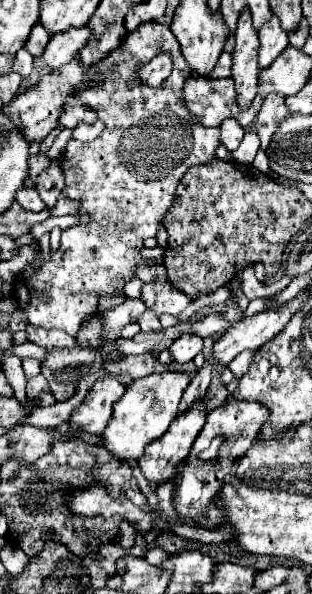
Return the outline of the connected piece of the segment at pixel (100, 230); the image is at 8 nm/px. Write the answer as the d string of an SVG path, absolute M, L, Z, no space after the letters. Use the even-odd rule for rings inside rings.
M144 23L136 31L132 31L118 49L114 49L106 59L108 63L120 63L128 51L136 53L136 57L146 63L146 55L152 55L152 49L164 49L164 53L172 53L174 67L170 77L162 83L162 87L140 85L134 77L134 71L140 67L136 63L124 63L116 75L108 75L104 83L96 87L84 89L78 97L86 105L98 111L98 119L104 123L104 131L90 143L82 143L76 139L68 141L64 155L58 159L58 165L64 173L64 195L80 201L80 225L64 229L61 234L60 247L52 253L52 263L44 263L44 257L38 255L20 275L16 291L16 299L24 311L28 311L28 321L42 329L62 329L70 335L78 333L80 323L86 315L96 315L112 309L116 303L124 301L124 283L136 275L136 265L146 261L148 265L156 265L156 259L144 259L140 253L144 249L144 239L154 237L158 229L164 225L164 215L174 207L176 187L192 165L206 165L216 157L216 149L220 145L220 127L204 127L186 107L182 93L188 81L190 67L186 59L180 55L180 45L172 35L168 25L160 23ZM22 283L28 291L34 291L42 297L22 297Z

